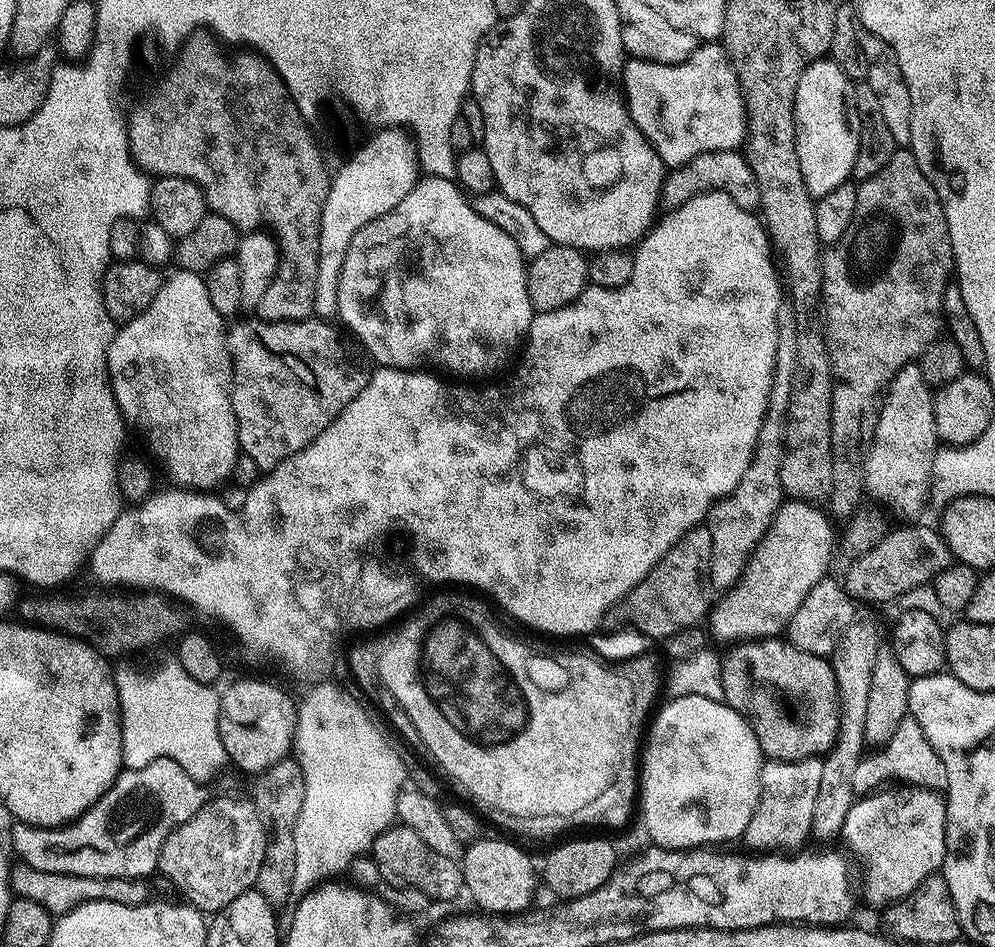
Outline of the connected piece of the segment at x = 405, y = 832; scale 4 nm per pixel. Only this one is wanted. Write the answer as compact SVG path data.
M393 826L378 834L378 838L374 838L372 843L370 855L384 880L389 880L392 884L404 884L414 890L422 890L422 894L426 894L429 901L452 900L459 892L465 891L464 871L460 869L459 863L437 854L409 828Z

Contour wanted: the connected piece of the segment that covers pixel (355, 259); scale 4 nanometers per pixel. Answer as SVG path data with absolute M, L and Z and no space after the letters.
M425 175L412 187L410 194L406 194L406 198L402 198L402 202L398 202L398 206L394 206L394 210L390 210L386 214L382 214L382 218L362 226L362 230L358 230L358 234L354 234L354 238L346 250L346 258L339 261L338 268L340 268L340 281L336 284L336 308L340 311L341 318L344 319L343 327L359 341L363 351L369 357L372 355L377 360L375 362L377 365L385 368L416 370L421 366L427 366L432 370L445 368L446 371L453 372L456 376L488 376L491 372L506 367L508 363L510 363L509 365L513 363L514 357L521 351L522 345L525 343L528 327L532 325L534 309L530 294L527 293L526 257L518 250L518 246L514 246L514 238L510 238L510 234L506 234L506 230L498 230L498 226L494 226L494 222L482 218L482 214L478 214L472 209L472 203L465 193L453 181L444 178Z

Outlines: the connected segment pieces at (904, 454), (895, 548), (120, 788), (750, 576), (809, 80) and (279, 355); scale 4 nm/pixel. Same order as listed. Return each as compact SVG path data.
M919 363L902 366L888 386L880 417L874 430L872 445L866 458L864 487L867 495L877 504L883 504L889 513L904 518L916 518L928 498L928 483L938 441L934 426L934 392L923 380Z
M908 522L905 528L893 527L874 546L874 550L866 550L866 554L855 557L848 568L846 587L849 596L857 602L865 600L868 604L884 604L887 600L899 601L906 590L914 590L914 586L931 584L942 570L954 563L952 551L943 535L935 527L927 528L920 522Z
M158 758L141 768L124 768L120 775L116 777L116 781L110 786L110 790L106 790L106 794L102 794L102 798L98 798L98 802L90 805L76 820L58 828L35 828L33 824L17 822L14 826L14 846L11 851L15 855L20 855L19 859L23 863L30 865L34 870L46 870L47 872L57 872L58 874L74 874L75 876L97 876L98 878L124 878L126 880L143 881L145 879L144 876L150 875L151 872L155 873L158 869L158 858L162 850L162 842L166 842L166 838L170 838L170 834L175 828L182 826L182 822L190 822L190 818L194 818L194 814L198 814L198 810L202 810L202 806L208 803L210 793L204 788L207 787L201 781L190 778L190 774L186 774L186 770L182 770L182 766L178 766L178 762L174 762L170 758Z
M785 499L770 530L766 530L760 545L752 551L740 581L713 603L710 609L713 634L727 642L779 637L787 629L794 610L802 606L802 598L810 594L810 586L829 575L832 544L834 548L831 523L823 507L806 500Z
M816 60L798 78L798 90L794 102L796 111L796 149L798 166L802 166L802 182L814 198L830 194L837 186L849 183L854 170L854 158L858 158L860 123L856 105L856 84L835 60Z
M255 318L237 319L237 324L227 329L228 359L232 362L230 391L238 442L241 453L249 455L261 473L271 472L283 460L310 446L362 394L368 381L370 368L364 365L361 349L339 327L316 319L274 324Z

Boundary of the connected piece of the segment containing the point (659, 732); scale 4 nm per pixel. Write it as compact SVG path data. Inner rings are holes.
M687 696L667 703L651 717L652 729L644 744L644 769L640 772L638 812L644 815L644 828L652 839L649 841L657 848L724 846L727 840L739 841L760 797L760 771L766 759L754 730L723 700Z

